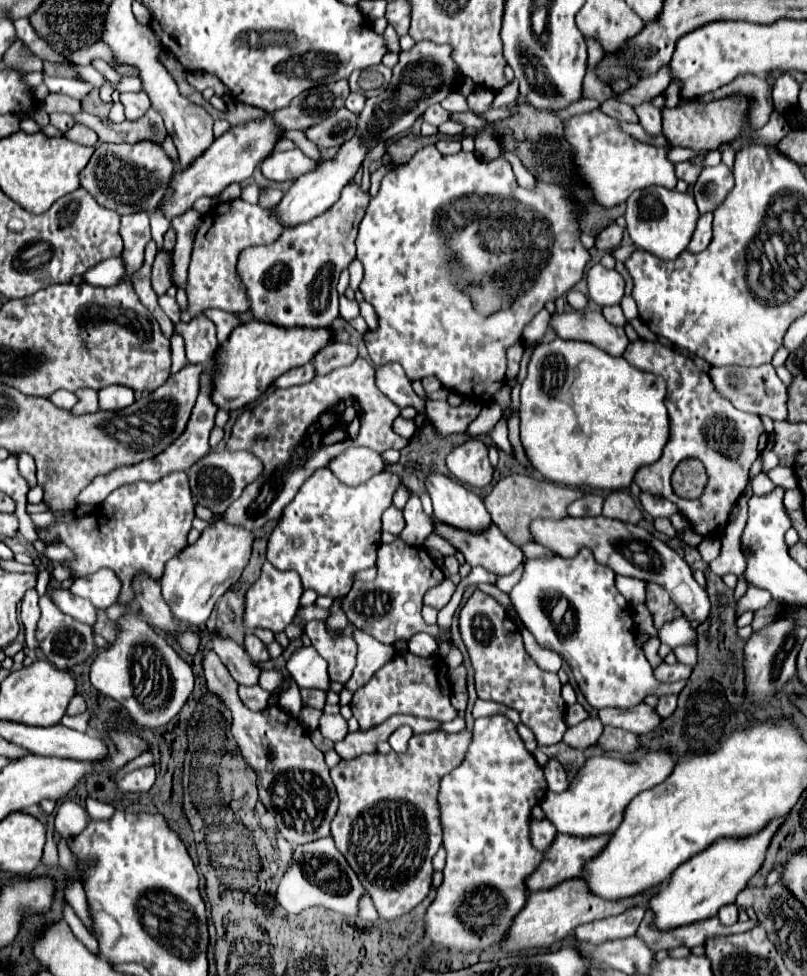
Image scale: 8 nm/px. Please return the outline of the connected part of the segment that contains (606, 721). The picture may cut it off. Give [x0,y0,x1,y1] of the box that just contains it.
[598,702,660,734]

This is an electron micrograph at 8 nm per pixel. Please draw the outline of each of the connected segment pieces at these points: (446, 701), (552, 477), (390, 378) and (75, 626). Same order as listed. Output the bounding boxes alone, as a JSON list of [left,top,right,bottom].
[[352,652,456,730],[520,340,670,490],[376,364,426,414],[36,596,94,670]]

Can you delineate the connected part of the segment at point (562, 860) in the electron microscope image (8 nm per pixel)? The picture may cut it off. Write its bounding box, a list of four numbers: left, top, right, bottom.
[526,834,610,890]

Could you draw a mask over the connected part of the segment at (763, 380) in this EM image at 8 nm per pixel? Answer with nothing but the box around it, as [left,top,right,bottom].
[710,364,788,420]

